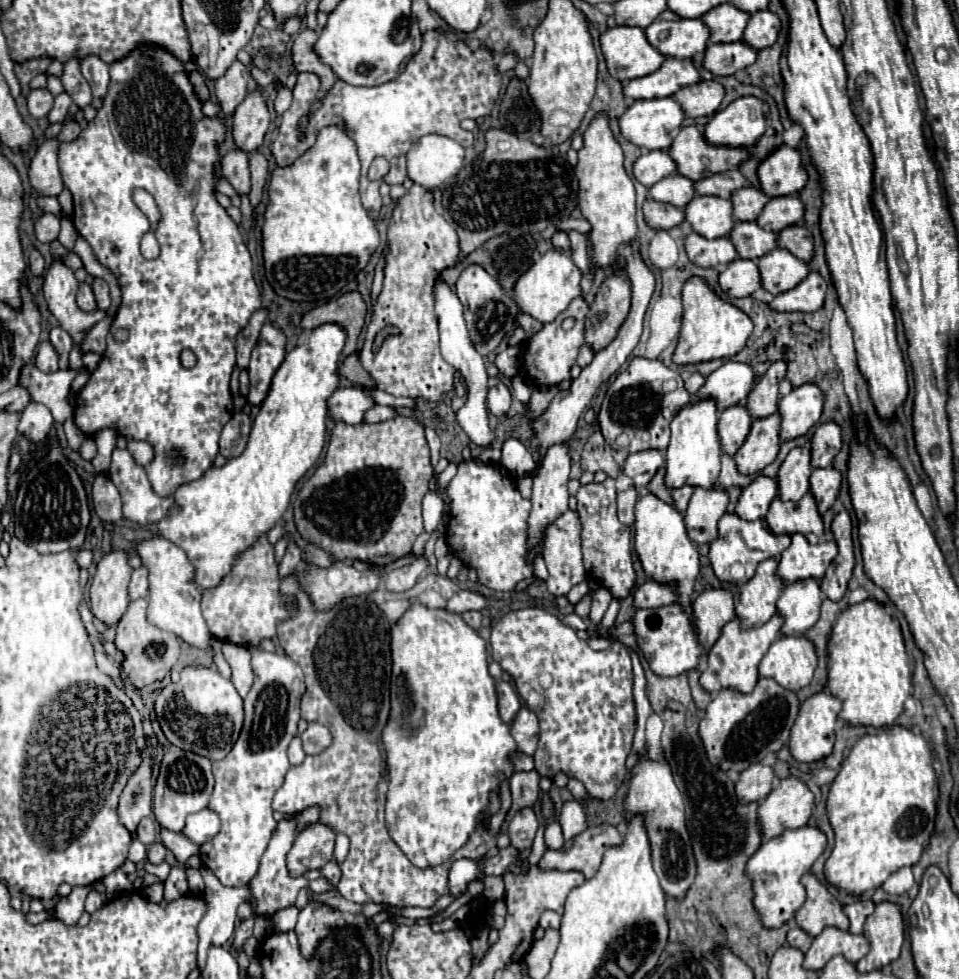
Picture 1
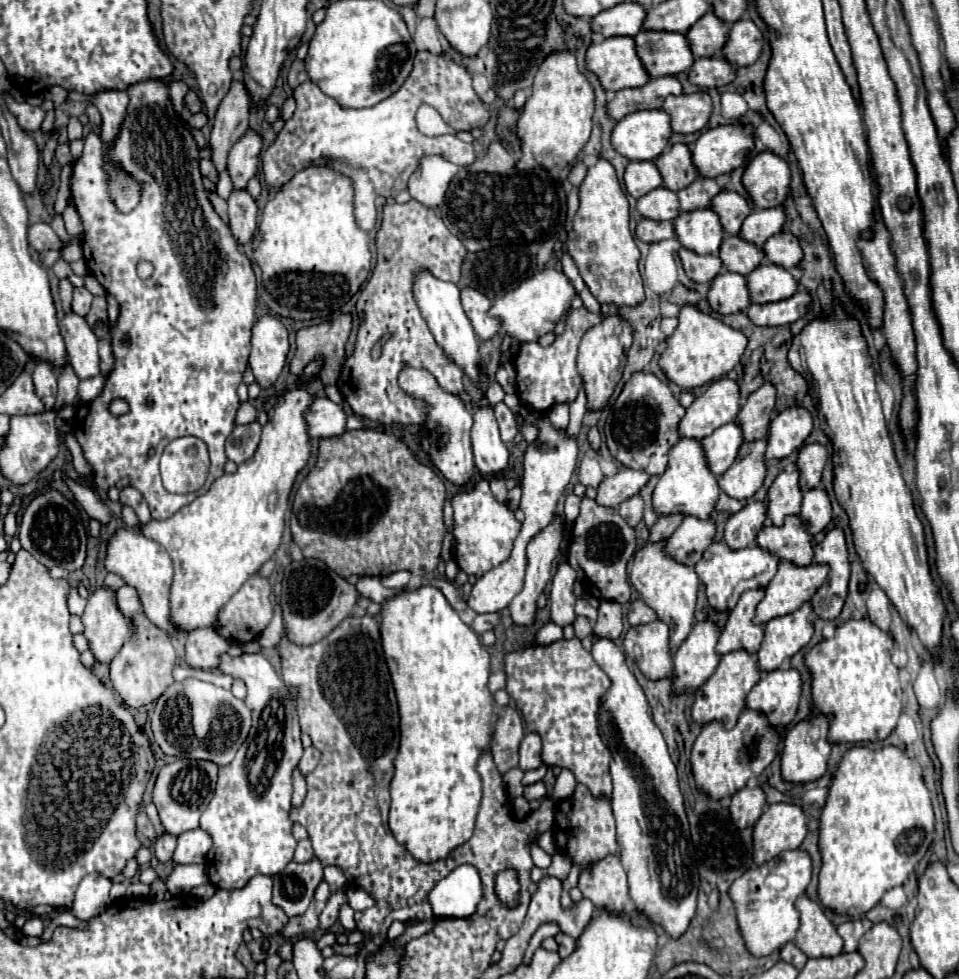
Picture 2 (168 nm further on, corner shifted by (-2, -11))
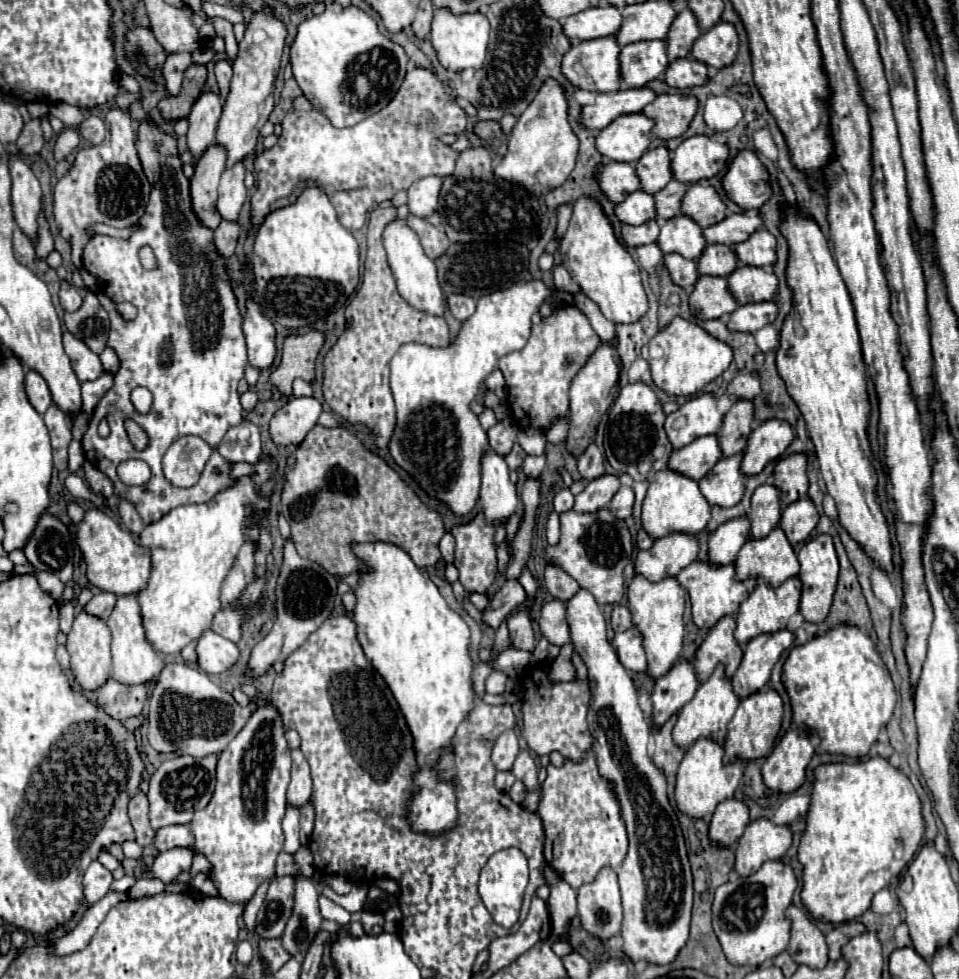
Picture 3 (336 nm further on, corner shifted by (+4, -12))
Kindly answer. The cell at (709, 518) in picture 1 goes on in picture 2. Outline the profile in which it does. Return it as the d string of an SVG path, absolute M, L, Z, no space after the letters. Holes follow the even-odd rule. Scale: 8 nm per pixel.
M686 516L680 528L668 538L666 552L686 566L696 566L714 542L714 534L716 522L712 518L700 520L696 516Z

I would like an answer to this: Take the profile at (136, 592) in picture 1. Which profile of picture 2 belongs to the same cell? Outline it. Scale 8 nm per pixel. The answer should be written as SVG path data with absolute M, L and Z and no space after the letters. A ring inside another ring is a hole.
M122 586L120 590L116 590L116 602L118 602L118 608L122 610L122 614L128 618L142 610L140 596L138 596L136 588L132 588L132 586Z

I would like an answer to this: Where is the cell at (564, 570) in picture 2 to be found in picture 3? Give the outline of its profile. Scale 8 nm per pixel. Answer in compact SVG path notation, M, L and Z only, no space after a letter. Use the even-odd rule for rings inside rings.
M550 601L542 607L540 615L540 631L552 645L566 645L570 643L570 629L566 623L566 605L562 601Z

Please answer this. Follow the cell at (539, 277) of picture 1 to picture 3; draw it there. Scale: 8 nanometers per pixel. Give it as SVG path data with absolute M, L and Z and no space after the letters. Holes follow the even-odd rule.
M542 281L518 283L512 285L510 289L482 295L476 303L474 315L470 315L462 323L460 333L456 335L454 341L450 341L448 347L434 349L428 345L406 343L398 349L398 353L390 363L390 371L392 371L390 387L394 393L396 413L398 413L396 429L388 445L392 461L398 467L402 467L420 485L420 489L428 493L428 497L438 499L458 517L468 515L478 501L480 461L488 449L488 435L482 429L478 417L470 411L470 403L476 399L484 379L498 365L498 359L526 345L532 327L532 315L540 309L540 305L548 295L550 289Z

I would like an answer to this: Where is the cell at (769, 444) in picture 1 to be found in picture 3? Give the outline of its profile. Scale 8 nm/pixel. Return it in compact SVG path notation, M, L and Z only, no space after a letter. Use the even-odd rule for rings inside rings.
M742 453L720 459L718 465L714 465L712 473L698 481L700 493L710 505L734 507L740 503L744 495L744 475L740 471L740 461Z

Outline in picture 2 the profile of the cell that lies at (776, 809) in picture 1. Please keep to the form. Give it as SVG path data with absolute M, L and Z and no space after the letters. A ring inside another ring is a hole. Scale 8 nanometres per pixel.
M798 804L768 806L754 826L754 862L764 864L782 850L794 850L808 834L808 816Z

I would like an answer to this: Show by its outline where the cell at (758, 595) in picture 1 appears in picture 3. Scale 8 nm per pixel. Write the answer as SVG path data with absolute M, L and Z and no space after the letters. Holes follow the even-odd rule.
M722 617L710 631L704 643L698 647L692 665L700 683L704 683L718 663L726 665L726 675L732 677L742 661L742 647L734 639L736 621L732 617Z

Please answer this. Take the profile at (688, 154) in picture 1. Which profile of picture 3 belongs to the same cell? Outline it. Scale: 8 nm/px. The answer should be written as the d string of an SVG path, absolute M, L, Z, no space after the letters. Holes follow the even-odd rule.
M656 147L646 151L638 159L638 179L640 179L640 189L654 195L660 191L670 179L670 151L666 147Z

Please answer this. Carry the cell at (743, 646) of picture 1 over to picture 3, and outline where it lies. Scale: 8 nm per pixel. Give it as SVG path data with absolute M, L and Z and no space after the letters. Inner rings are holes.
M718 665L714 669L714 673L710 675L710 679L698 687L694 699L680 709L678 721L676 721L674 731L672 731L674 743L682 749L688 749L698 737L710 737L714 743L724 745L726 725L728 725L730 717L734 715L736 707L738 707L738 697L732 689L732 681L730 681L730 677L724 675L724 665Z

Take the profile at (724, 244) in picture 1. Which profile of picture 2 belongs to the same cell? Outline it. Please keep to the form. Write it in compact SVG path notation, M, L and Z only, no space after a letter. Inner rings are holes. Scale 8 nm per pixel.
M680 248L678 256L682 260L686 276L694 282L712 282L722 270L722 260L718 256L700 256L688 248Z

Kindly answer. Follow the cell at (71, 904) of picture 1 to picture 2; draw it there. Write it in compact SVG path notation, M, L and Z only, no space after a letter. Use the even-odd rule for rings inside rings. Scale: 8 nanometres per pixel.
M90 874L86 876L72 900L72 906L68 908L76 918L82 920L90 920L94 916L98 916L100 912L104 912L110 904L108 892L110 892L112 882L100 874Z

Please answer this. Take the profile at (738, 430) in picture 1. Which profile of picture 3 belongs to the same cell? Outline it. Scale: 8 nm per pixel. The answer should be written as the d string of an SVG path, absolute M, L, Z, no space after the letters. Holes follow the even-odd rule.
M698 437L690 445L676 449L670 455L668 469L674 469L676 473L682 473L684 477L690 477L694 481L700 481L720 459L720 445L718 437Z

